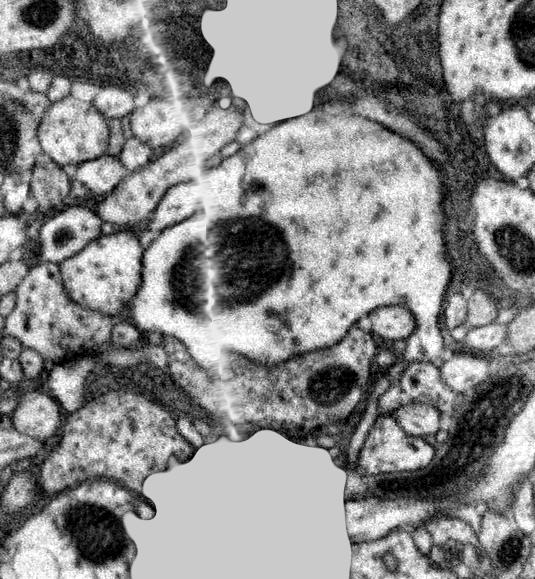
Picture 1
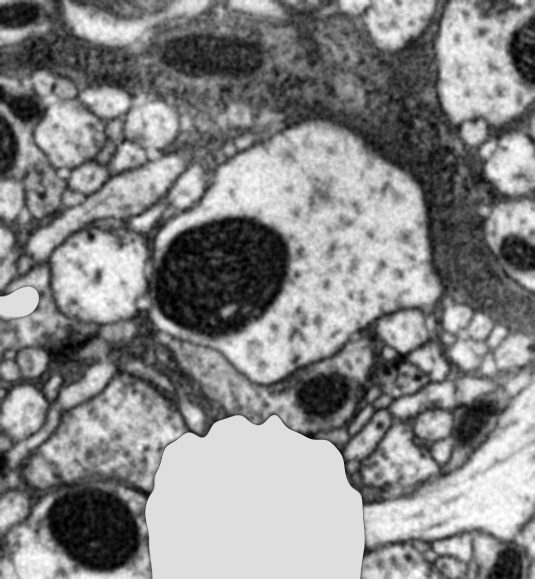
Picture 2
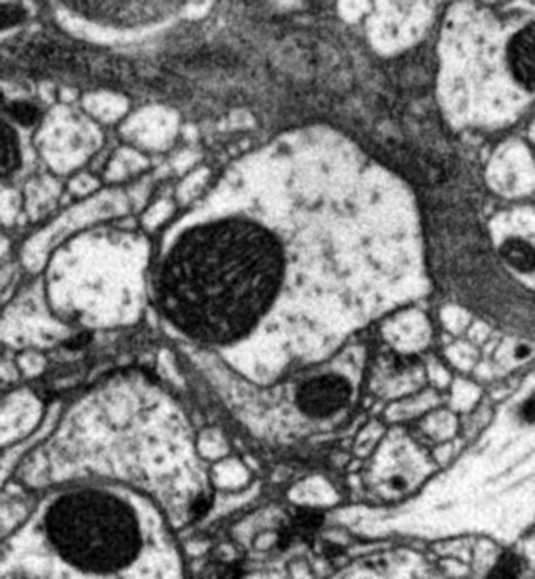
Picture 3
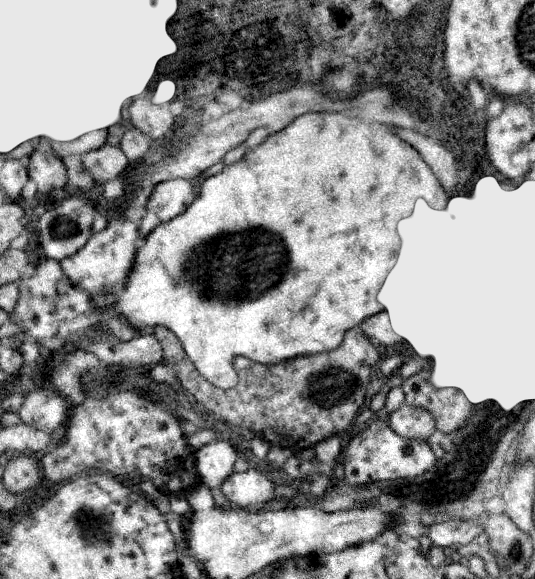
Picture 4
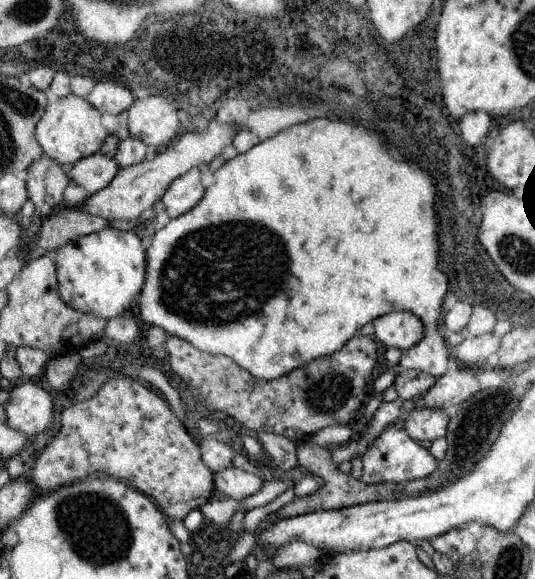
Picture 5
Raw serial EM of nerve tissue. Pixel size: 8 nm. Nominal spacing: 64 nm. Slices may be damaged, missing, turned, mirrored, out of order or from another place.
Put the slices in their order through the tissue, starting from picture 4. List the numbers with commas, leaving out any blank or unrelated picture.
4, 1, 5, 2, 3

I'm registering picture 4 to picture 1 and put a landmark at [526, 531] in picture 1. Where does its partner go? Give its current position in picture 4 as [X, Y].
[527, 537]

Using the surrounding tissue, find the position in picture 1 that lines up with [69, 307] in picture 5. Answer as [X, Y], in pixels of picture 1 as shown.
[70, 313]

